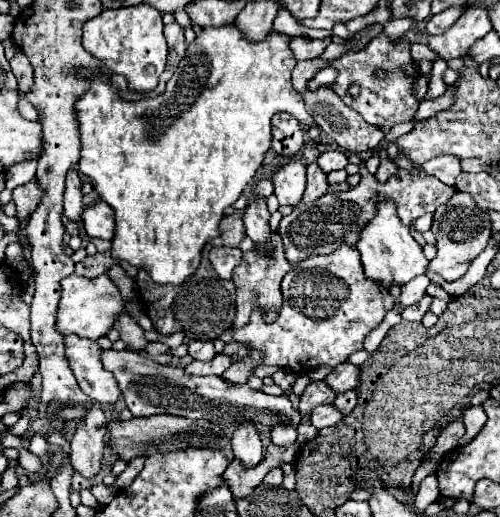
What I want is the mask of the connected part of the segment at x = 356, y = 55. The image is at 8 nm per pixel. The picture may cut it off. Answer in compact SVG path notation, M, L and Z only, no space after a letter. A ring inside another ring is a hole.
M382 30L362 50L346 52L344 56L340 56L342 62L340 62L340 58L334 60L332 66L338 70L338 78L334 80L334 84L330 84L330 88L344 100L344 104L348 104L352 110L356 110L368 124L374 124L378 128L392 128L402 122L412 122L418 112L418 106L420 106L420 102L412 94L412 88L414 88L420 72L418 72L418 64L412 60L410 46L412 44L408 40L398 40L398 42L390 40L386 36L386 32ZM376 68L386 68L390 72L390 76L386 80L376 80L372 76L372 72ZM352 82L360 84L360 94L356 98L348 96L348 86Z

